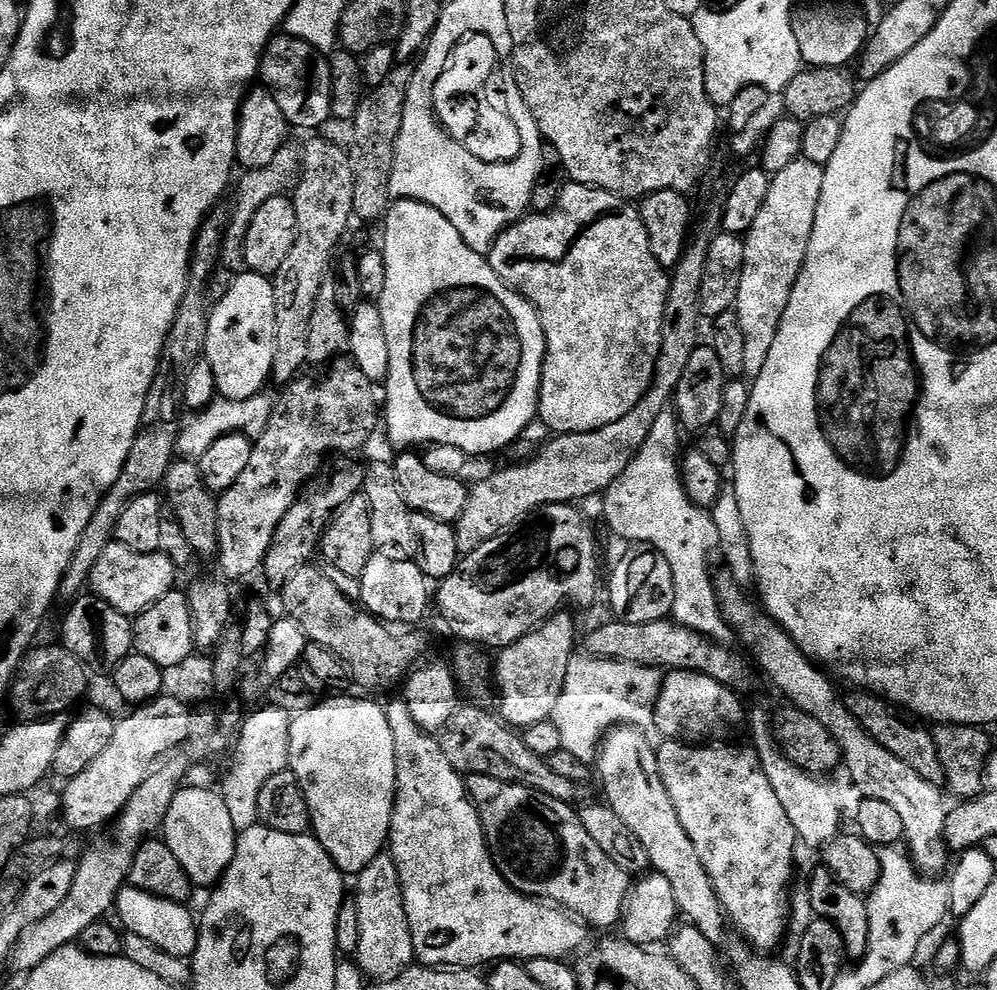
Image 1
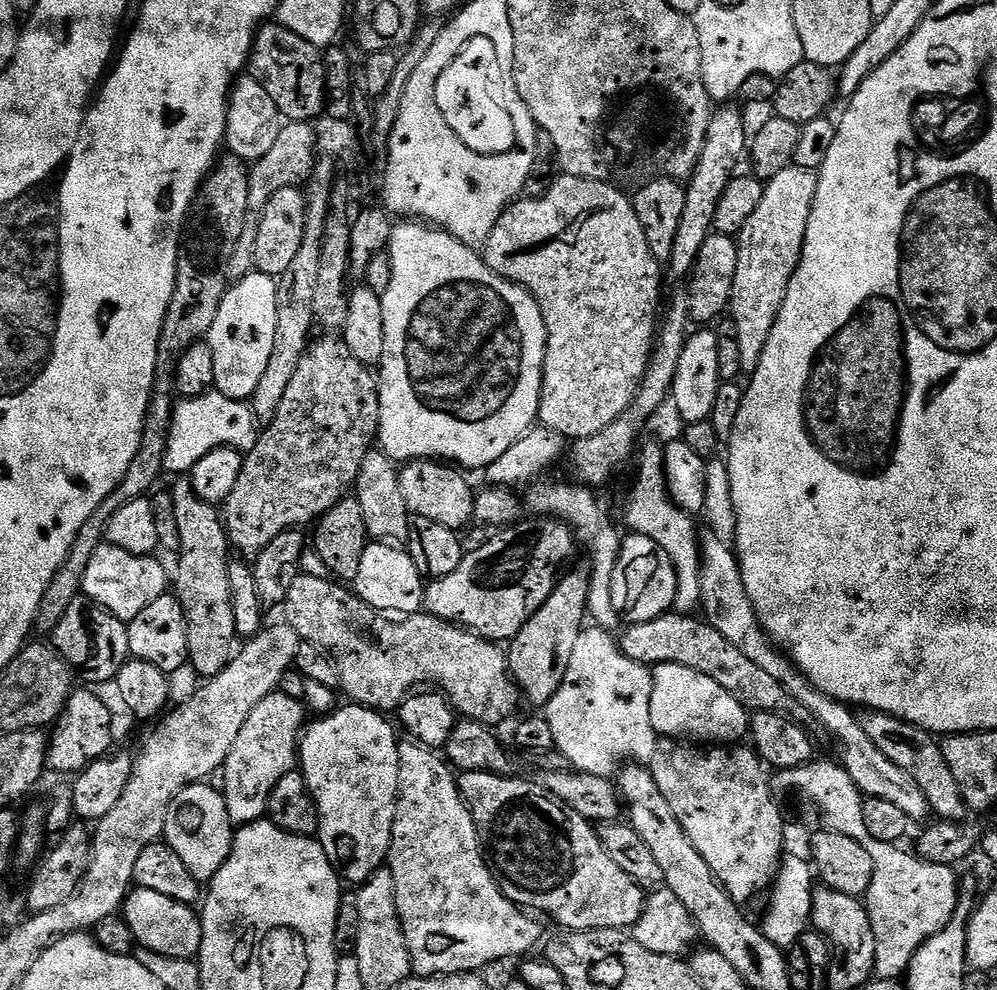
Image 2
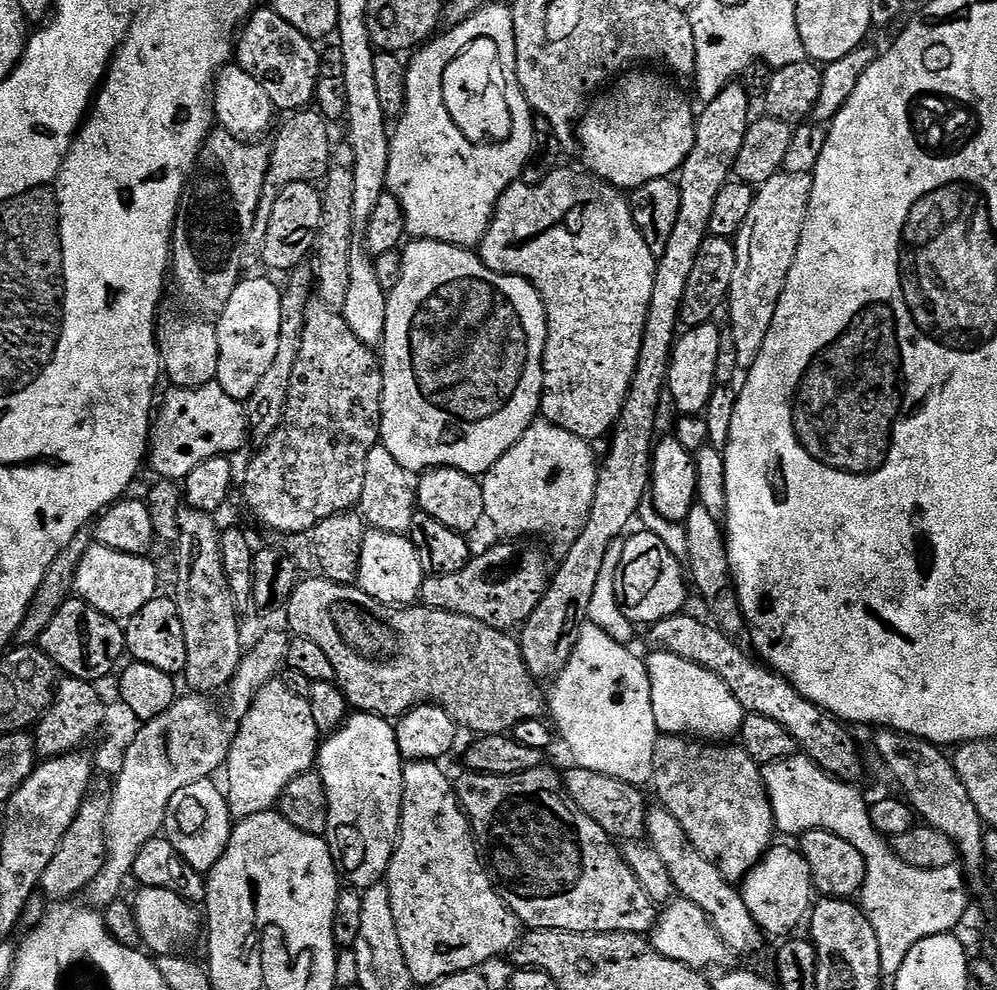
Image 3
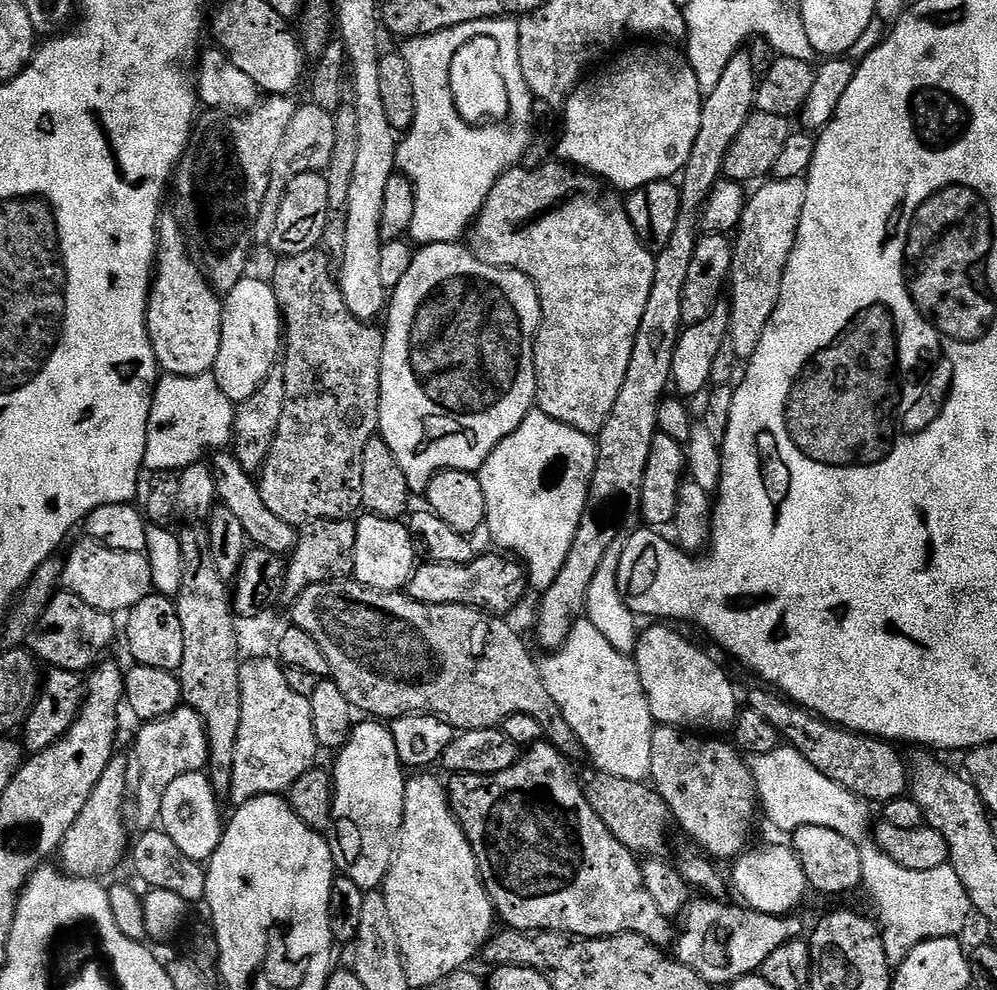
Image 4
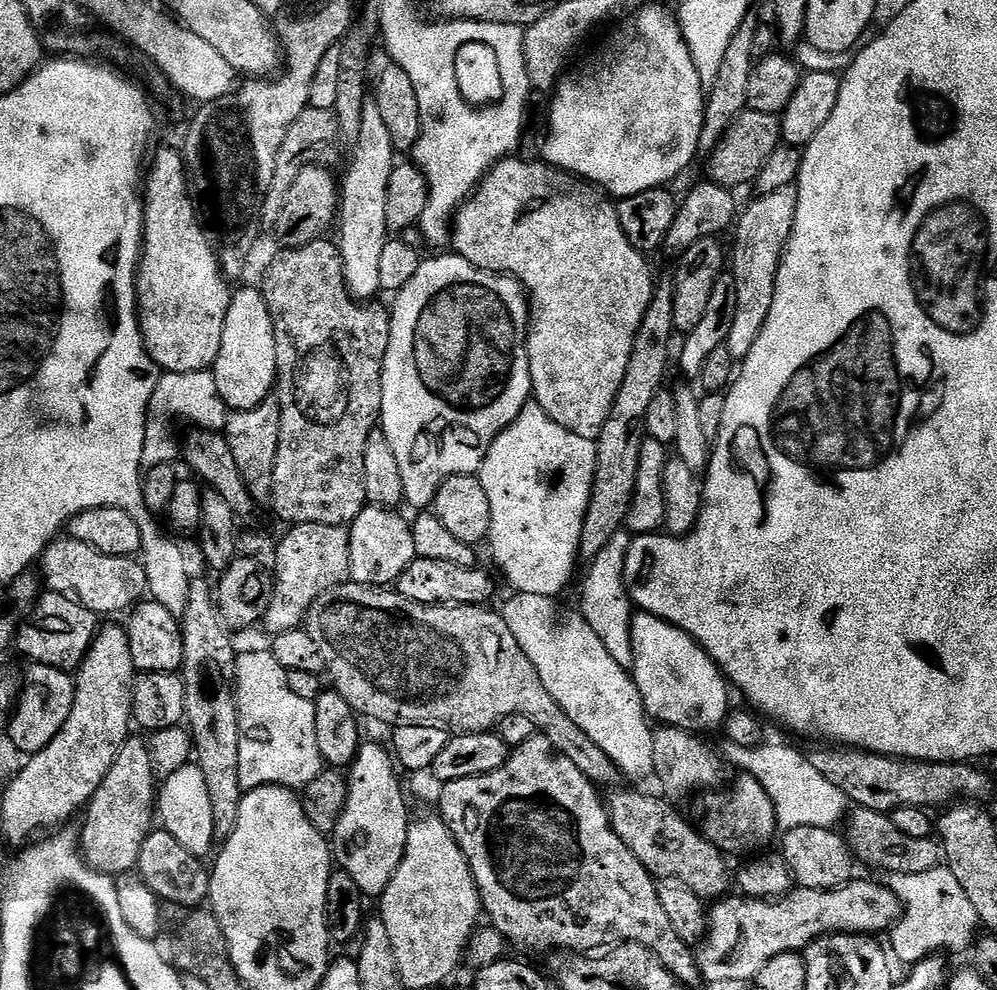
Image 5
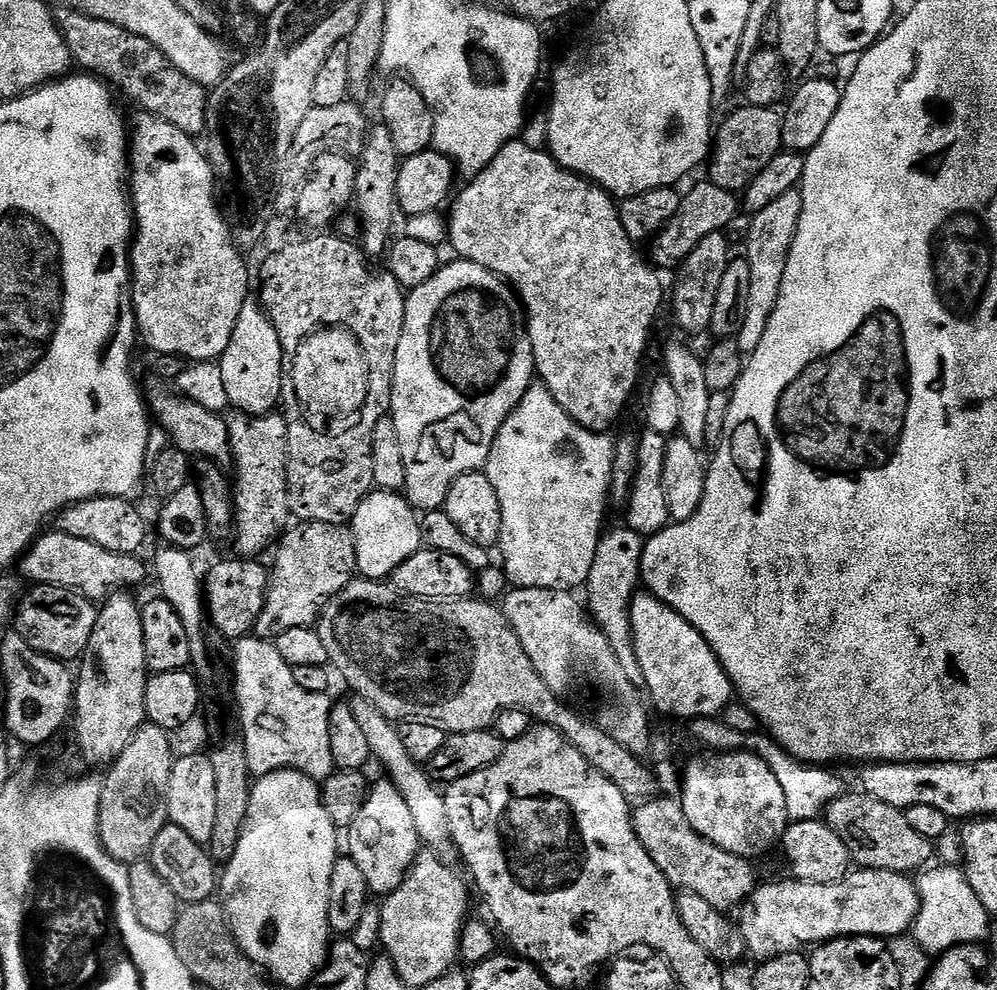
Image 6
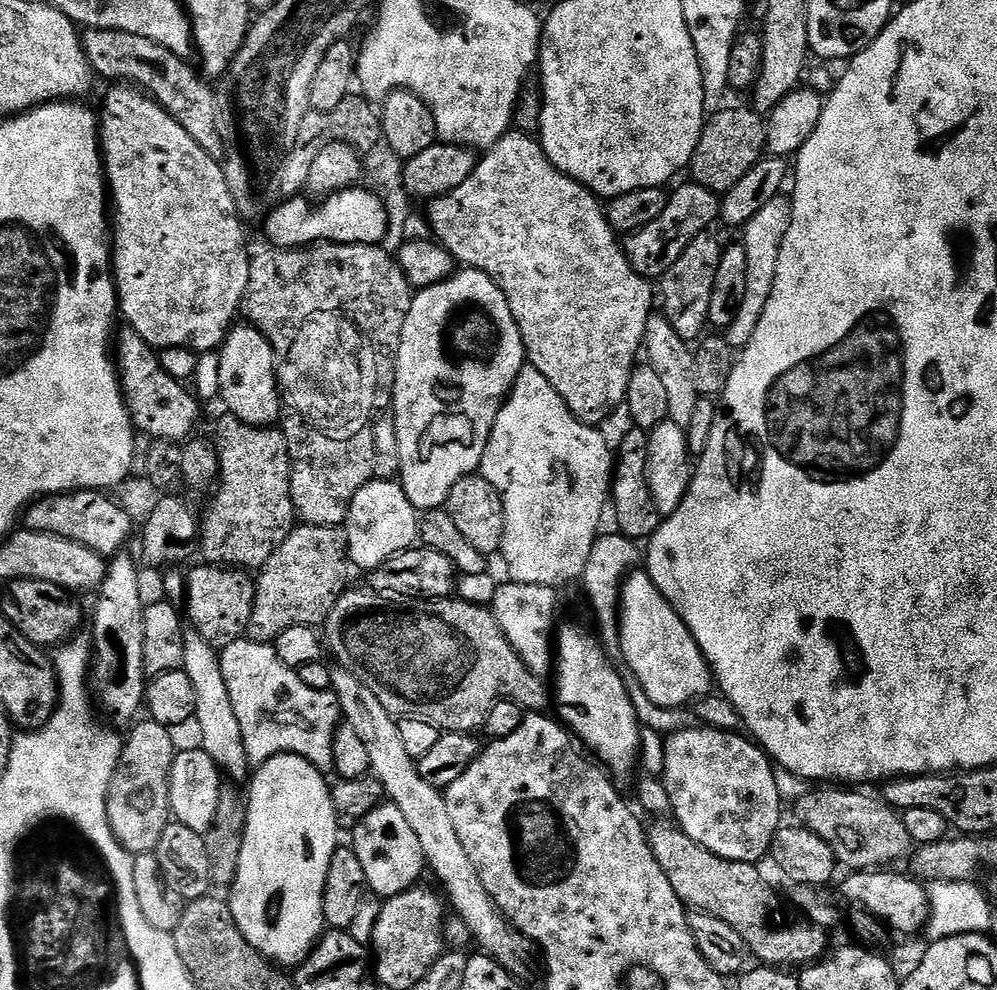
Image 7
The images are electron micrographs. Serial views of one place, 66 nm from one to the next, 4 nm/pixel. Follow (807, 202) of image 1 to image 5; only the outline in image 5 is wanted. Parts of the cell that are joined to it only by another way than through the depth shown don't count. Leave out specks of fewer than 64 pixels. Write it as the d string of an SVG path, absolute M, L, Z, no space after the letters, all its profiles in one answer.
M780 188L764 194L748 209L743 209L738 220L740 228L740 261L736 264L736 315L728 331L726 347L730 355L743 358L754 346L762 326L772 309L776 293L776 276L780 273L780 261L786 251L792 225L796 223L798 196L792 188Z

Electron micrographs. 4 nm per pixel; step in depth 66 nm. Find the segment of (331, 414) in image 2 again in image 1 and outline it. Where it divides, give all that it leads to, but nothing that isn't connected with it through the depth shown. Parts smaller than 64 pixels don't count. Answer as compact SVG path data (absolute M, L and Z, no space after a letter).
M337 363L329 367L324 376L324 381L315 388L310 381L305 378L297 379L287 385L284 392L272 405L270 422L266 426L263 434L254 441L250 463L246 470L242 470L242 475L238 477L238 482L230 486L230 490L219 493L216 505L218 506L218 542L216 543L216 555L214 563L220 567L220 572L228 580L240 580L243 576L248 576L251 572L259 573L264 566L264 559L270 550L270 542L290 506L301 495L304 483L315 477L321 471L324 459L331 452L356 452L363 446L365 440L372 436L372 431L376 428L376 420L381 419L382 408L378 403L378 392L374 389L373 381L370 381L351 363Z

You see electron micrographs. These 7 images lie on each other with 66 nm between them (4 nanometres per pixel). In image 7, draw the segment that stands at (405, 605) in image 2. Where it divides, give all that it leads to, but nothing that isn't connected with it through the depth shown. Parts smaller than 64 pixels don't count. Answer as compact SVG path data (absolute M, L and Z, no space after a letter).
M374 478L367 483L351 500L343 525L353 567L371 572L392 556L413 547L419 539L419 517L399 481Z

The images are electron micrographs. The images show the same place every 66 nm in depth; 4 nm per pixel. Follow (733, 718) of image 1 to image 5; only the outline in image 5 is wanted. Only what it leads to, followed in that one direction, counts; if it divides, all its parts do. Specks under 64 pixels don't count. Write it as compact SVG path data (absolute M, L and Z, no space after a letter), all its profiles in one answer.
M637 611L632 617L633 664L631 674L644 699L644 709L653 721L670 728L684 728L688 732L709 734L715 728L723 729L730 715L728 708L729 681L712 661L712 656L688 632L652 616L649 612Z

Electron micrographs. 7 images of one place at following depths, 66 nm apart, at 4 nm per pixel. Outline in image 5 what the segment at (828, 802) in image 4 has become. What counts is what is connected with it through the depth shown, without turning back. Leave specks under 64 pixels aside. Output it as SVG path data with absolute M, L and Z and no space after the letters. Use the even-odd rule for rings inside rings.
M765 742L757 747L735 746L739 771L763 782L775 804L777 823L783 829L798 826L835 827L847 815L850 801L845 793L816 770L811 759L786 744ZM941 866L914 875L891 873L886 883L899 898L902 907L900 921L890 932L892 952L898 962L913 966L921 958L946 950L958 952L969 949L975 943L981 925L980 915L951 868Z

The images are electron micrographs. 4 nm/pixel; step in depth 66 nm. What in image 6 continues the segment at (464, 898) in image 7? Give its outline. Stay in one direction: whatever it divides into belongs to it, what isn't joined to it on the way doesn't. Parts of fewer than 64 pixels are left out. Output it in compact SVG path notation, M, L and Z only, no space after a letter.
M359 698L351 701L354 718L366 737L371 752L371 759L377 760L388 771L387 779L398 790L410 810L410 818L414 820L414 830L420 835L421 845L440 848L451 841L450 822L446 822L446 806L441 789L434 783L431 775L424 772L421 765L406 751L406 746L400 737L400 728L393 721L387 720L374 706Z

